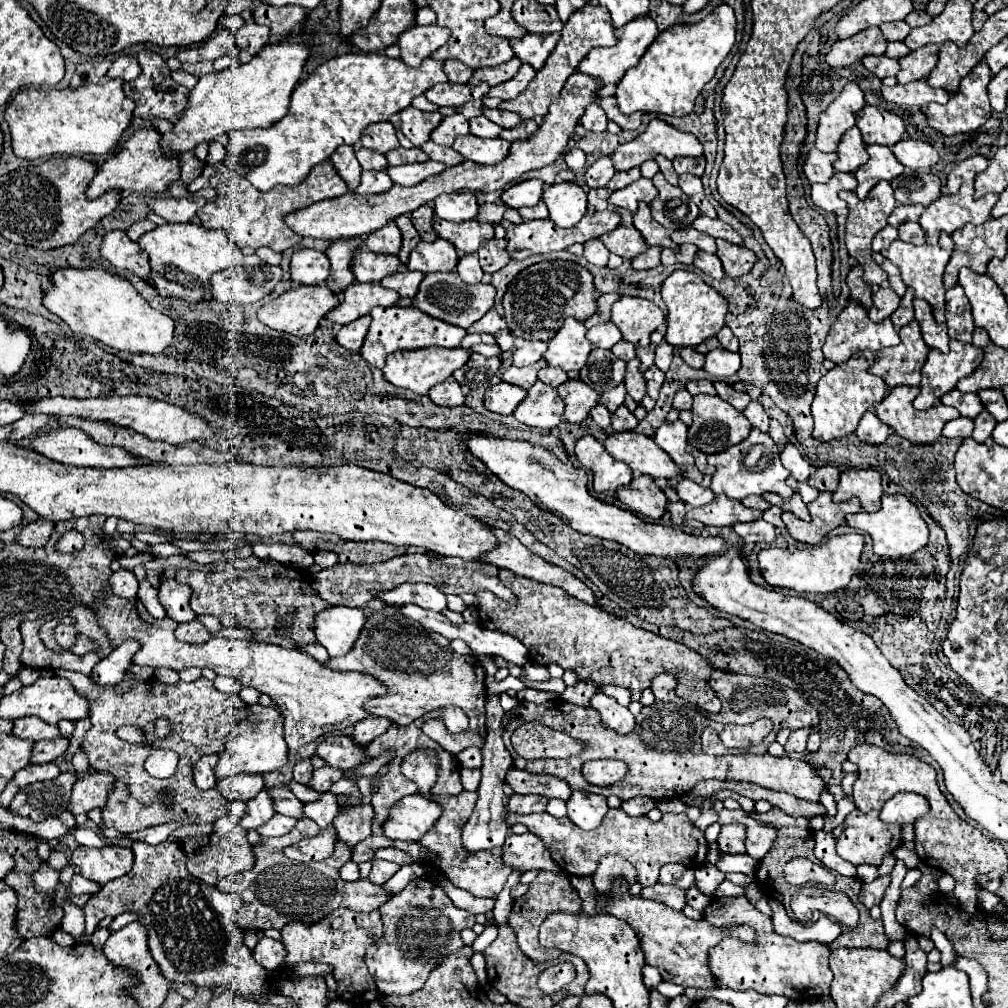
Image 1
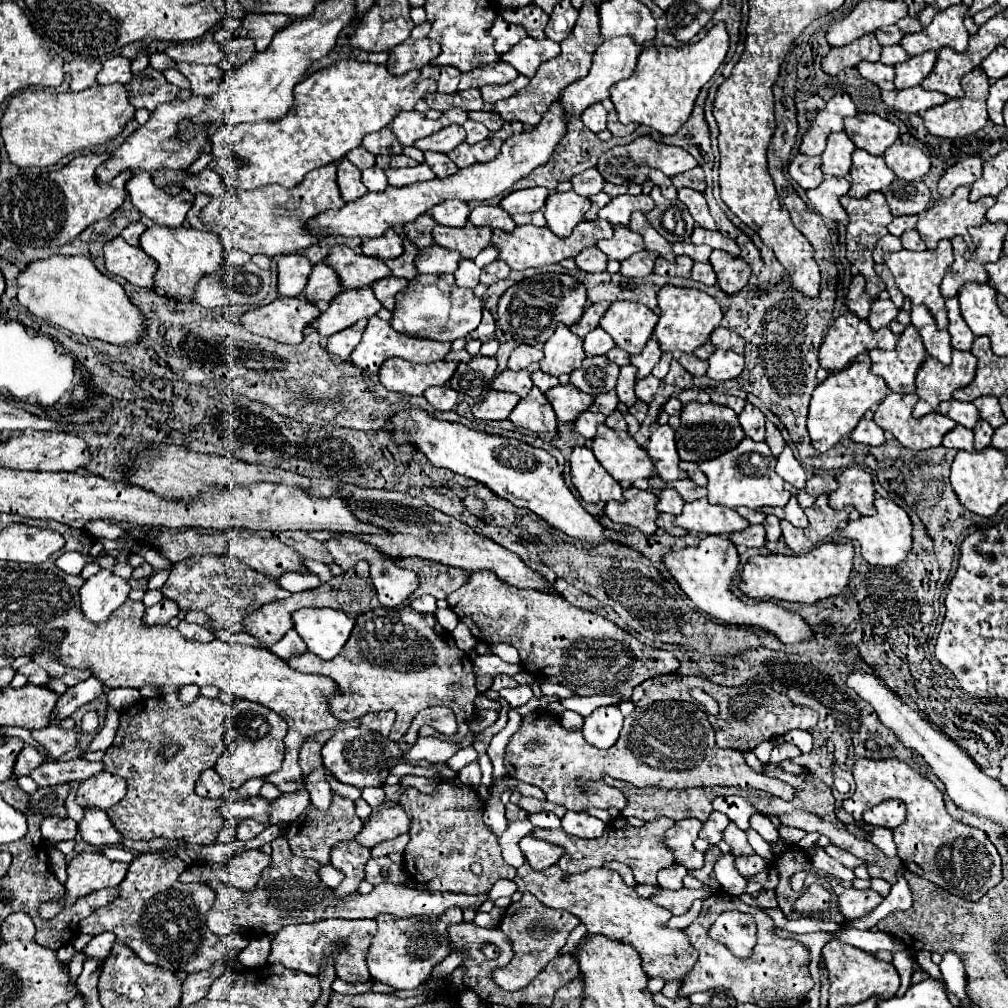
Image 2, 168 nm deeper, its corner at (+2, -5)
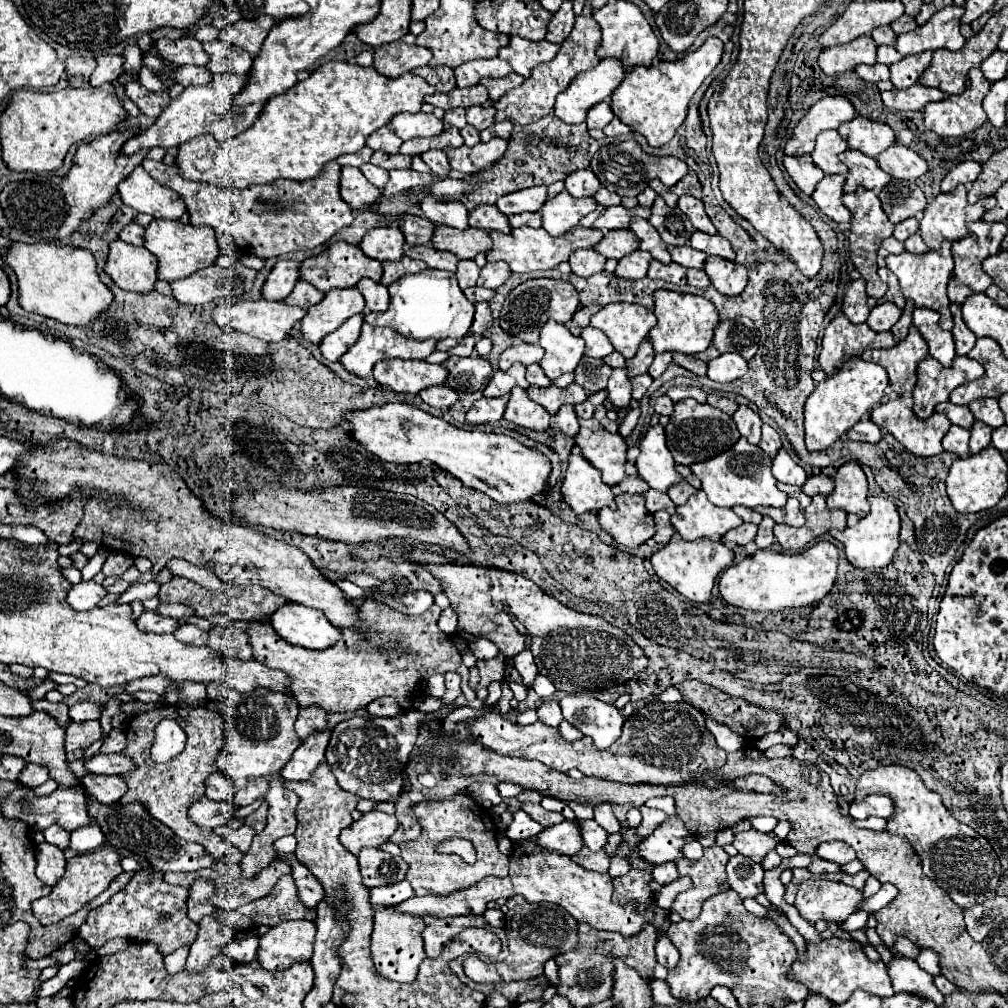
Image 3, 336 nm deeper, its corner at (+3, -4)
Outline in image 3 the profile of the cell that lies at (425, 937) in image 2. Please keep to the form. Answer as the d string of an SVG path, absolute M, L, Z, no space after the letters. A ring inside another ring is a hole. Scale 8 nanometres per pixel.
M393 908L375 910L373 918L373 934L371 934L371 956L375 970L393 982L413 982L417 978L417 970L425 960L423 950L423 930L425 922L417 916L403 916L393 912Z

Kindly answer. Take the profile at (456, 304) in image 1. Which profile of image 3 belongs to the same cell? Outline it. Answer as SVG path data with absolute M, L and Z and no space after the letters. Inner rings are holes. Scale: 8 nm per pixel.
M427 268L425 272L409 274L389 286L389 296L391 296L389 308L385 312L369 312L365 316L365 322L373 326L391 328L413 340L429 340L429 338L443 340L449 336L461 340L473 324L475 308L465 298L453 272Z

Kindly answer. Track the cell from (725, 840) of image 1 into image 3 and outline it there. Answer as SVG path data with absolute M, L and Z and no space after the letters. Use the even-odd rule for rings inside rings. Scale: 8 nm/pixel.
M749 830L749 832L737 832L735 838L733 838L733 846L737 848L739 854L755 860L755 862L761 862L763 856L775 848L775 840L757 832L757 830Z

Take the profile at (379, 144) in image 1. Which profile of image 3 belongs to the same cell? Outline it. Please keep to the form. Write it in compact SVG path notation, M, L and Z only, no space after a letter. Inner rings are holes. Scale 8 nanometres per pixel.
M389 126L379 128L377 132L373 132L373 134L367 138L367 146L369 146L369 148L373 148L373 150L383 150L383 152L389 152L389 154L399 154L401 144L403 144L403 140L401 140Z

